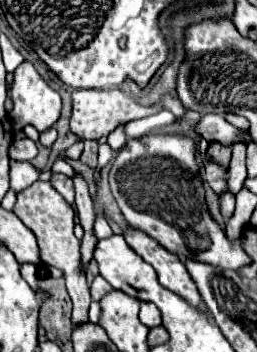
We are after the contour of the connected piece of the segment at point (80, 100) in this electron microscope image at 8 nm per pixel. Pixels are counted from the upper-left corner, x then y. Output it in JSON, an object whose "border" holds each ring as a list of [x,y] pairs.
{"border":[[[117,88],[115,90],[73,90],[71,100],[73,100],[73,110],[71,110],[69,126],[71,126],[71,132],[77,134],[80,139],[100,139],[103,136],[108,136],[117,126],[123,126],[135,118],[143,118],[143,116],[149,116],[159,110],[171,110],[175,116],[185,114],[185,108],[181,106],[181,102],[177,98],[163,96],[159,106],[145,108],[145,106],[137,104],[133,98],[123,96],[123,92]]]}

